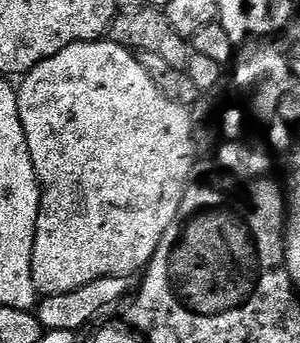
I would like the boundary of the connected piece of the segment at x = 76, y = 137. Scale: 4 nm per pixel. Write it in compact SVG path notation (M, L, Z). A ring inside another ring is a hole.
M110 40L98 42L78 42L69 44L57 56L49 56L49 60L41 60L27 74L22 75L18 83L19 115L25 128L25 140L29 144L29 156L33 156L33 168L39 177L41 204L37 216L37 236L33 240L33 284L40 295L73 292L73 288L85 288L85 284L93 284L93 280L102 278L125 278L135 276L151 263L151 257L157 252L157 244L161 244L161 236L165 236L165 228L173 224L173 216L177 216L177 208L181 208L181 200L187 191L188 182L192 181L195 162L195 134L197 126L193 114L188 107L173 104L157 84L153 84L149 72L141 68L138 57L126 50L121 44Z

